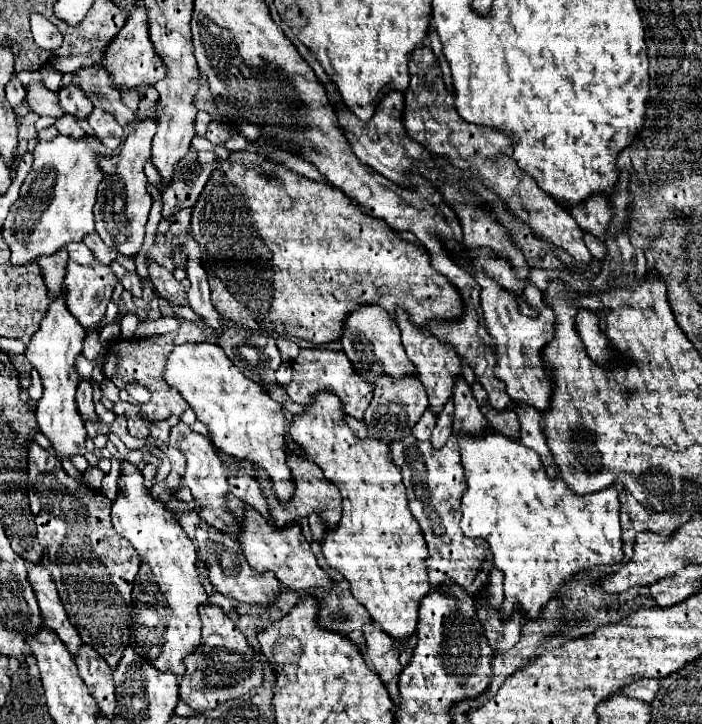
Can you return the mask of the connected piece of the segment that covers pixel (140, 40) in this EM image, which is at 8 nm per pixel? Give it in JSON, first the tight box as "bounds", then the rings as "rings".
{"bounds":[102,5,166,89],"rings":[[[142,5],[126,19],[126,25],[118,33],[118,37],[110,43],[110,49],[106,49],[106,57],[102,63],[114,77],[116,89],[136,89],[138,85],[154,85],[162,77],[166,77],[166,65],[162,57],[154,51],[154,43],[150,41],[150,27],[148,27],[148,9]]]}

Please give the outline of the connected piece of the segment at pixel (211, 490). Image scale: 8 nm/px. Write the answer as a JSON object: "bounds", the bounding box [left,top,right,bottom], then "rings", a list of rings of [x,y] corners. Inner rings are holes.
{"bounds":[170,423,238,537],"rings":[[[176,423],[172,427],[172,431],[170,431],[170,445],[176,447],[186,457],[184,479],[186,479],[186,487],[190,487],[190,491],[192,491],[192,497],[196,501],[200,517],[208,525],[212,525],[212,527],[236,537],[238,523],[236,523],[234,515],[230,515],[228,509],[226,509],[226,493],[230,491],[228,489],[228,481],[226,481],[226,467],[224,467],[222,459],[218,457],[218,451],[216,451],[214,443],[208,437],[192,431],[190,425]]]}

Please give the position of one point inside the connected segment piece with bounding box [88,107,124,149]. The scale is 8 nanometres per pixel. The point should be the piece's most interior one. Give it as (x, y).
(105, 126)

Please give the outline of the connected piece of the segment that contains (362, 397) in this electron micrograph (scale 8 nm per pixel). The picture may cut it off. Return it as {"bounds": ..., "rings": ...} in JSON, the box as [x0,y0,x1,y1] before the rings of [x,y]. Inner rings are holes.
{"bounds":[286,347,374,419],"rings":[[[322,347],[302,349],[300,355],[292,361],[292,381],[286,385],[286,391],[292,401],[306,405],[306,401],[310,401],[310,397],[314,393],[318,393],[318,389],[328,389],[328,391],[336,393],[344,403],[344,411],[356,419],[362,419],[368,403],[372,401],[374,385],[368,383],[354,369],[354,365],[350,363],[350,359],[346,357],[344,351],[330,351],[330,349],[322,349]]]}

